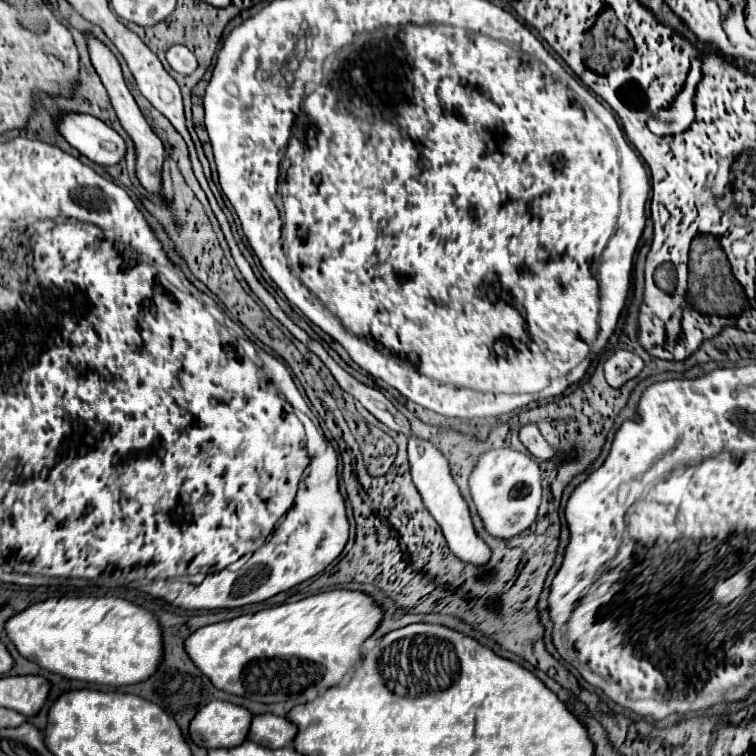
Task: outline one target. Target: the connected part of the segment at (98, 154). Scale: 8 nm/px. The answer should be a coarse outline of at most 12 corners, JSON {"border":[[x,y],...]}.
{"border":[[59,112],[57,132],[83,156],[113,166],[123,138],[89,114]]}

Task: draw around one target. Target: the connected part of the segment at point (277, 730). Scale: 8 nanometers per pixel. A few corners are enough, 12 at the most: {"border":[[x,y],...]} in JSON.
{"border":[[259,714],[247,740],[265,748],[283,748],[293,740],[285,718]]}

